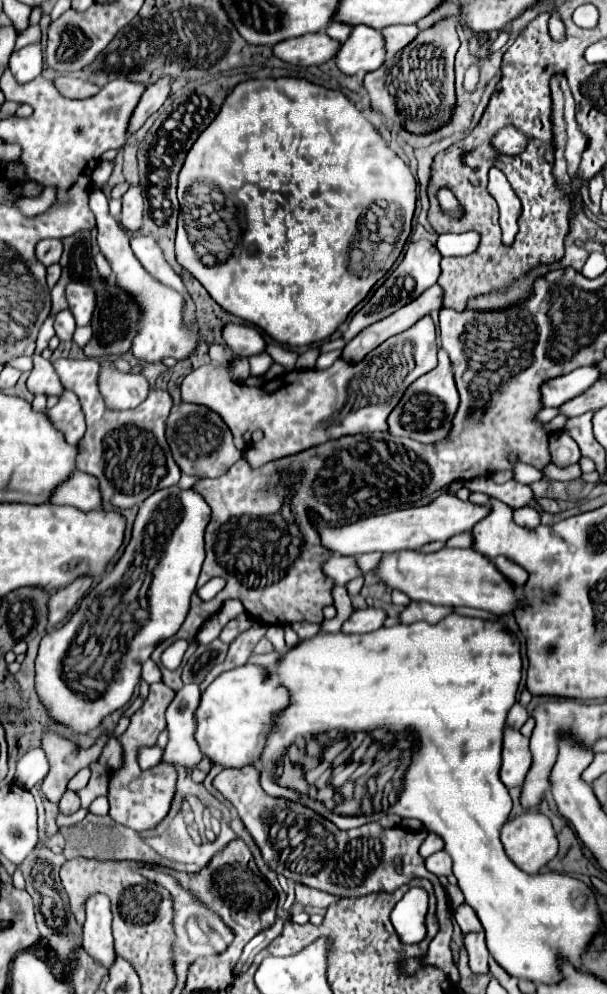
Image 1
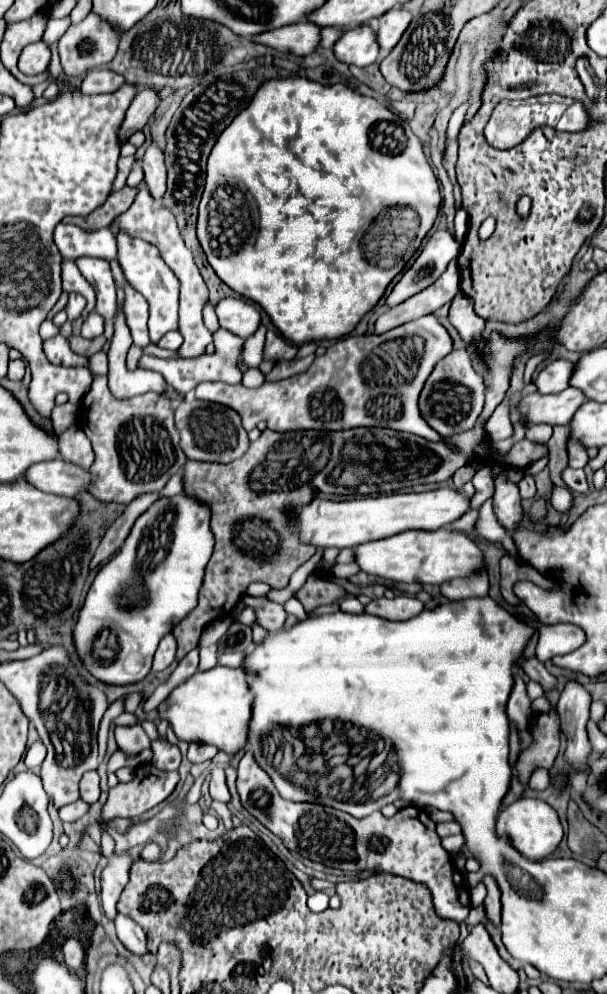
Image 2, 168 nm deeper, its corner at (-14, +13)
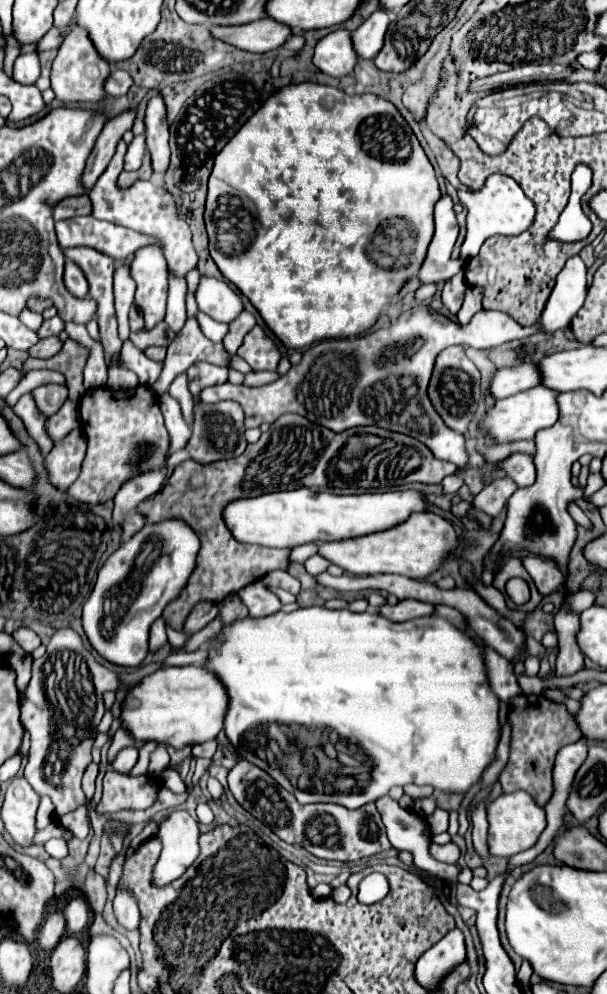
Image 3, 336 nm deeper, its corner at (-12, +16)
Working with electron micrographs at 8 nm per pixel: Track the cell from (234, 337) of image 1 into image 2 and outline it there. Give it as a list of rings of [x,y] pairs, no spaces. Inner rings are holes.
[[[223,297],[217,301],[215,305],[215,313],[219,319],[219,325],[235,335],[239,335],[241,339],[253,335],[261,323],[259,311],[237,297]]]

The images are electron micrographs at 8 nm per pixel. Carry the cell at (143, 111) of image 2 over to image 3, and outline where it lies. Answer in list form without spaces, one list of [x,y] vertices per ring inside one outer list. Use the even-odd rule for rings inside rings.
[[[129,108],[105,124],[105,128],[103,128],[101,136],[97,138],[97,144],[87,160],[87,166],[85,166],[85,176],[83,176],[85,188],[91,188],[97,182],[97,178],[105,172],[105,168],[109,166],[109,162],[115,154],[117,142],[123,138],[123,134],[127,130],[131,130],[135,116],[137,116],[135,108]]]

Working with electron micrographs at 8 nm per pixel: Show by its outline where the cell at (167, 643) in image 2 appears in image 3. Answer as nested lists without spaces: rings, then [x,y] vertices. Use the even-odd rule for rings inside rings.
[[[159,618],[159,620],[155,620],[155,622],[153,622],[153,628],[151,628],[151,638],[149,638],[151,652],[157,652],[157,650],[161,650],[165,644],[167,644],[165,622],[163,622],[163,618]]]

